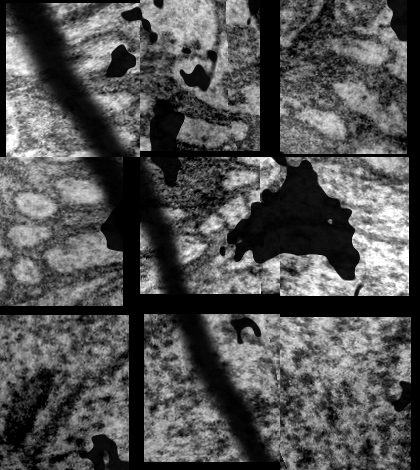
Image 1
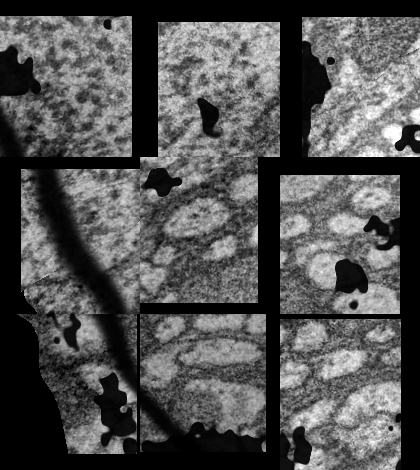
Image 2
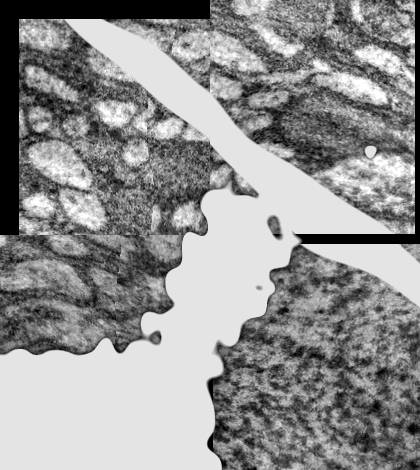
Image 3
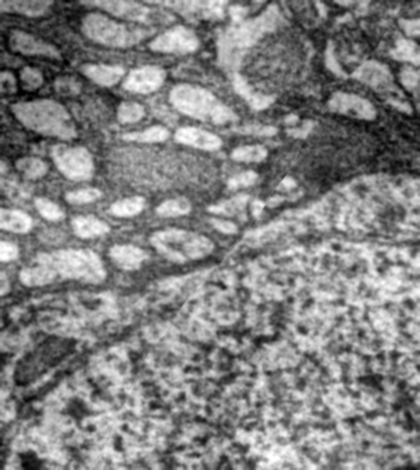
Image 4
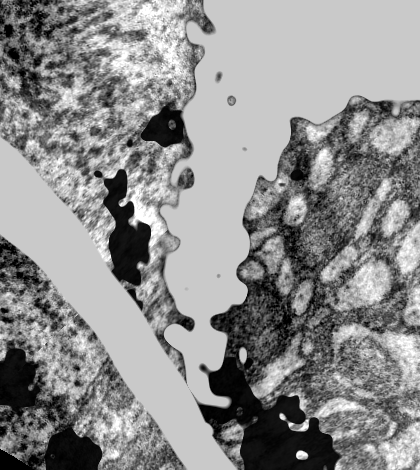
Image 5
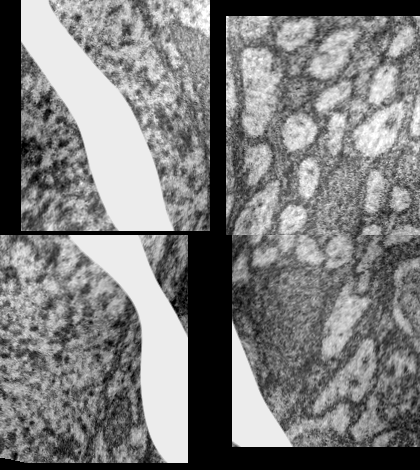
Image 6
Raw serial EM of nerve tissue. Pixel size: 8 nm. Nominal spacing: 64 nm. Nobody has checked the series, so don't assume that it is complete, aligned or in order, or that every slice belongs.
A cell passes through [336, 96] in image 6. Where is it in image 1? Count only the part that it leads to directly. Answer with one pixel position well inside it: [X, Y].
[81, 192]

